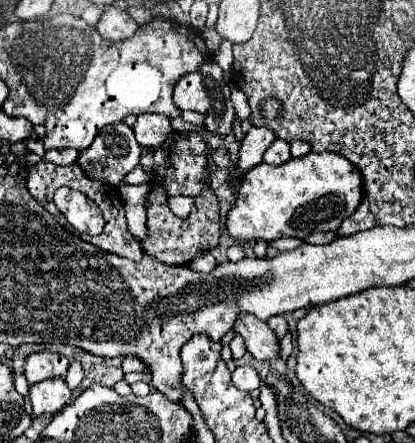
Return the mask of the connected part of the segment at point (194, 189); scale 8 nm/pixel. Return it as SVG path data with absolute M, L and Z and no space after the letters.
M173 131L173 133L169 135L169 139L165 141L163 149L143 151L143 155L141 155L141 165L153 173L151 183L153 183L155 179L163 179L163 185L165 185L165 189L167 189L169 195L193 197L193 195L201 193L203 187L205 187L205 183L209 181L209 177L207 177L207 165L205 165L205 163L207 163L207 155L209 155L209 149L207 149L207 143L205 143L205 139L201 137L201 133L191 133L191 135L187 135L187 133L177 133L177 131Z

